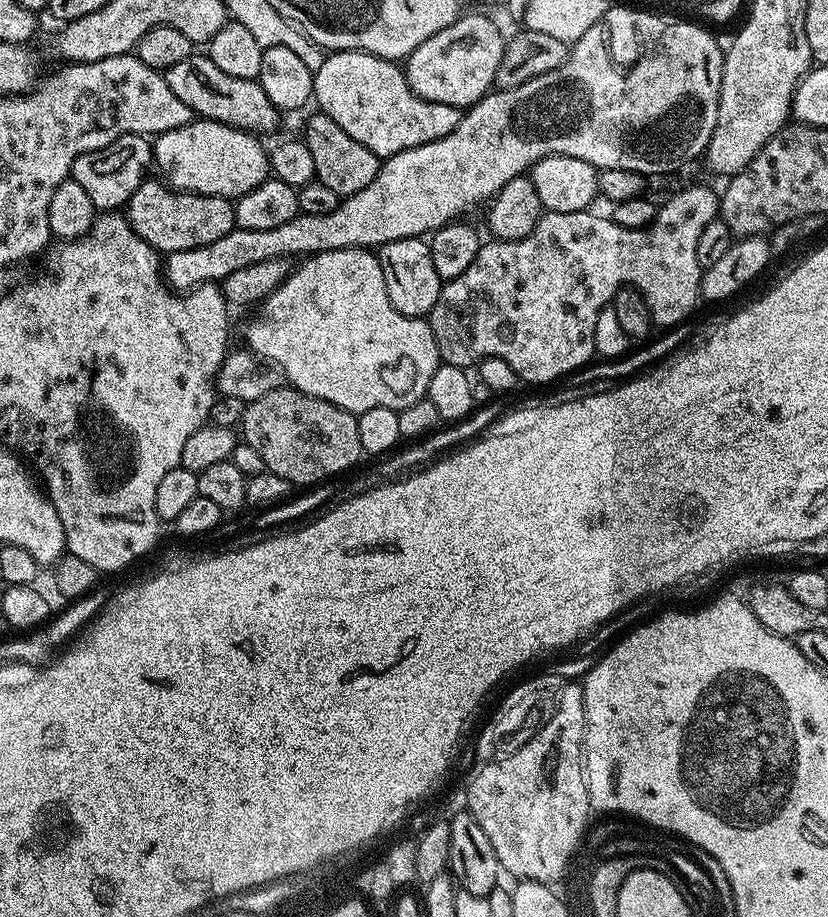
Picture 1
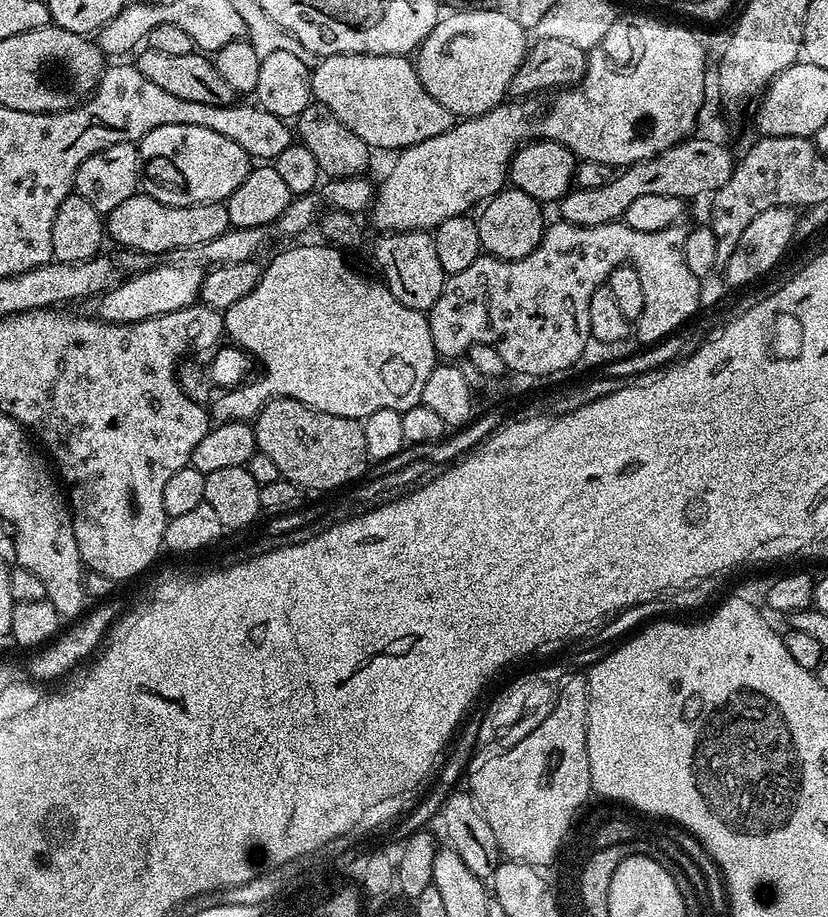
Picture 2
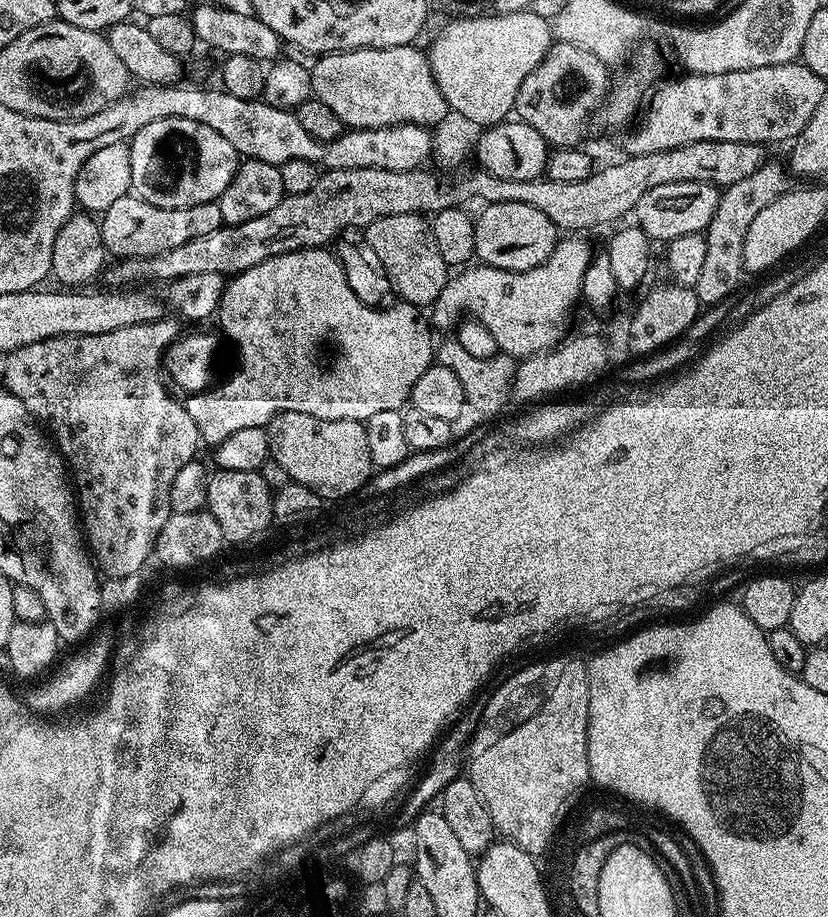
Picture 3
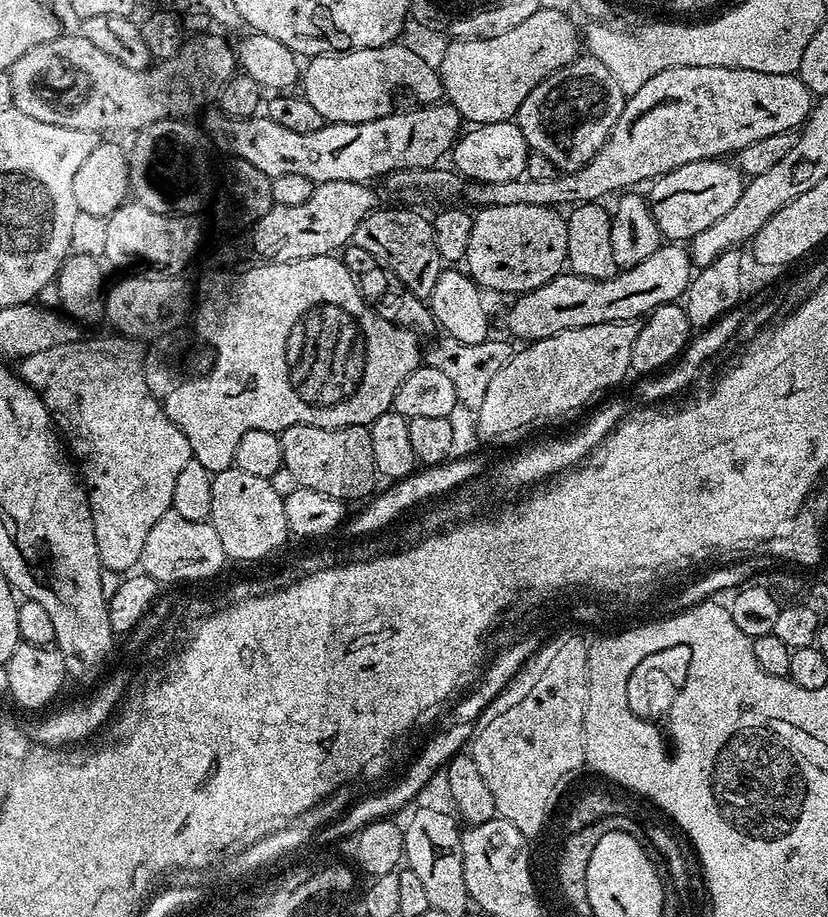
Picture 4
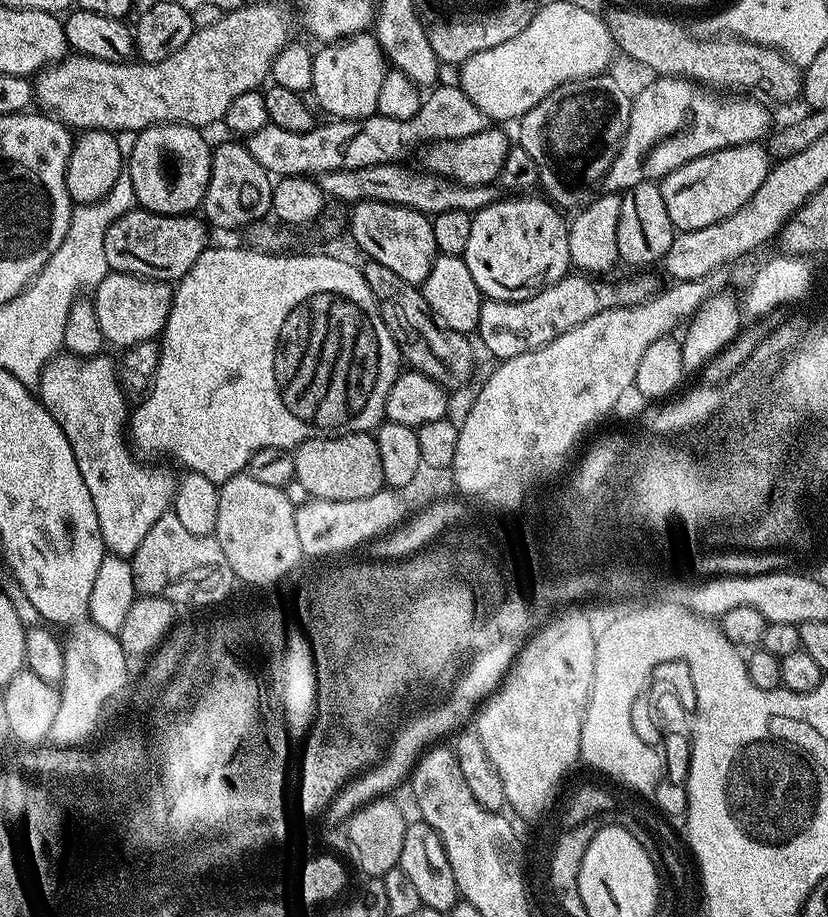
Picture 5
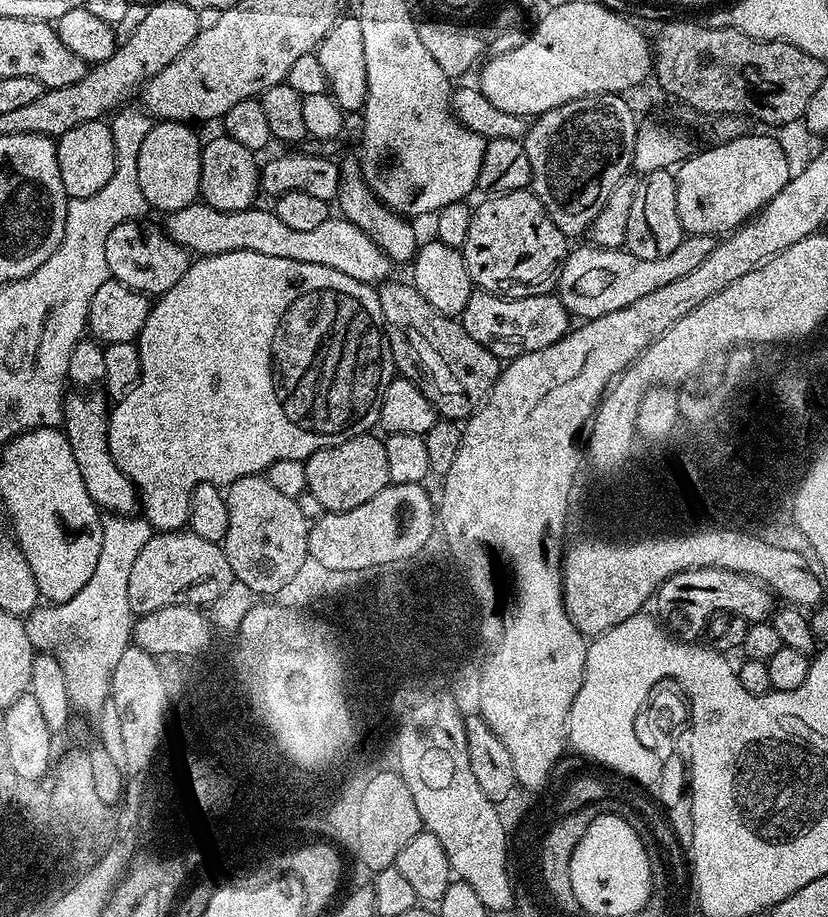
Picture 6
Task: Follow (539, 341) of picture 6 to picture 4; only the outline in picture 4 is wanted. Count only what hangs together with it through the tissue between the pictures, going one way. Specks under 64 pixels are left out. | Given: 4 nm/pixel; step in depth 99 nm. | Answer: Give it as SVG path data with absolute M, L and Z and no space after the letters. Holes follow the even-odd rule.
M664 242L658 250L654 250L654 254L650 254L650 258L646 258L646 262L638 262L632 268L617 271L616 275L608 280L591 280L575 274L561 274L549 284L517 295L513 299L516 301L513 302L512 309L508 312L508 328L518 339L524 340L520 342L531 342L550 338L562 330L574 330L582 326L636 322L659 305L679 301L687 293L688 283L692 281L693 275L694 265L689 249L680 242Z

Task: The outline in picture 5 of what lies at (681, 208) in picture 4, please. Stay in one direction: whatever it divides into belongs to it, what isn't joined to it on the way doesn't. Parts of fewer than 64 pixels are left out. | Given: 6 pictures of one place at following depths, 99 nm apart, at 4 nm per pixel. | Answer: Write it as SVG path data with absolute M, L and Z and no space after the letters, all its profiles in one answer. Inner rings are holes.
M763 143L739 144L733 148L723 148L705 156L694 158L659 181L662 190L662 202L666 202L666 214L670 214L673 229L702 230L730 214L734 214L746 202L750 202L752 195L762 186L770 171L770 153Z

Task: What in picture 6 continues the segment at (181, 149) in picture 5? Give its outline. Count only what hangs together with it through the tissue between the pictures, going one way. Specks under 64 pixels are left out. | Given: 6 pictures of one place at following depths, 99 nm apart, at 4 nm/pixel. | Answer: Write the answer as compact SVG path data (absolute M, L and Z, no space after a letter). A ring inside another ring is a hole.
M162 120L153 123L150 134L142 138L142 150L138 150L136 169L138 186L146 198L149 209L157 208L161 214L177 212L197 203L200 196L202 140L196 137L195 127L178 120Z

